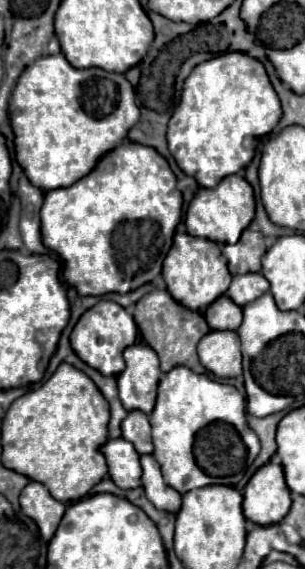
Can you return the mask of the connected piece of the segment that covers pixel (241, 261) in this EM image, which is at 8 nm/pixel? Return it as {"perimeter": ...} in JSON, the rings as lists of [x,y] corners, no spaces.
{"perimeter":[[[246,229],[240,241],[234,245],[224,245],[222,253],[228,259],[228,267],[232,275],[260,271],[260,261],[262,261],[262,255],[266,253],[264,235],[260,231]]]}

